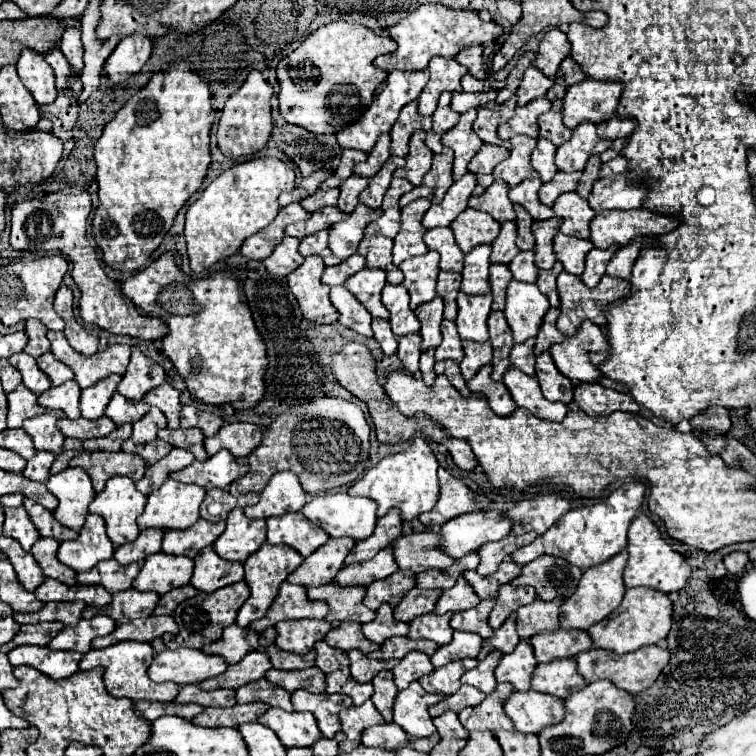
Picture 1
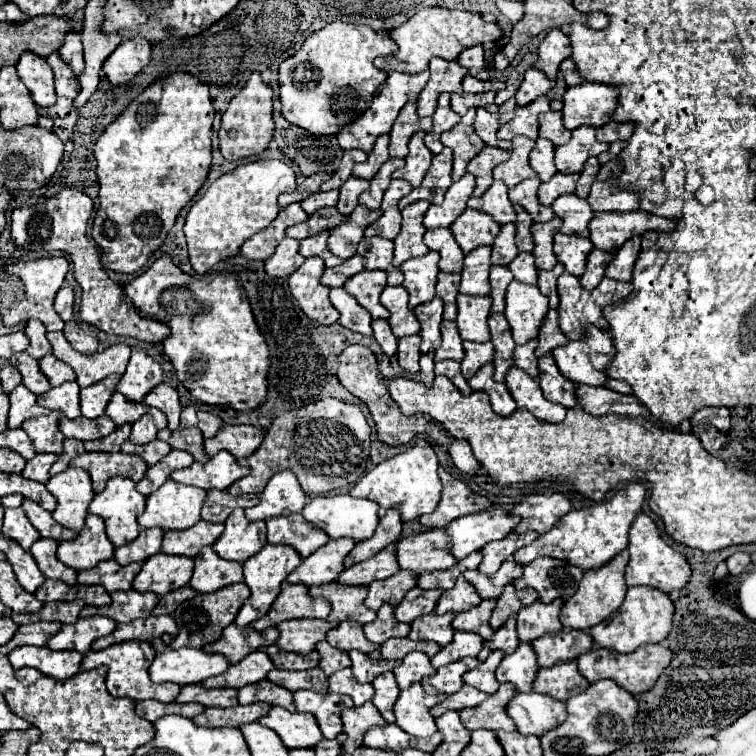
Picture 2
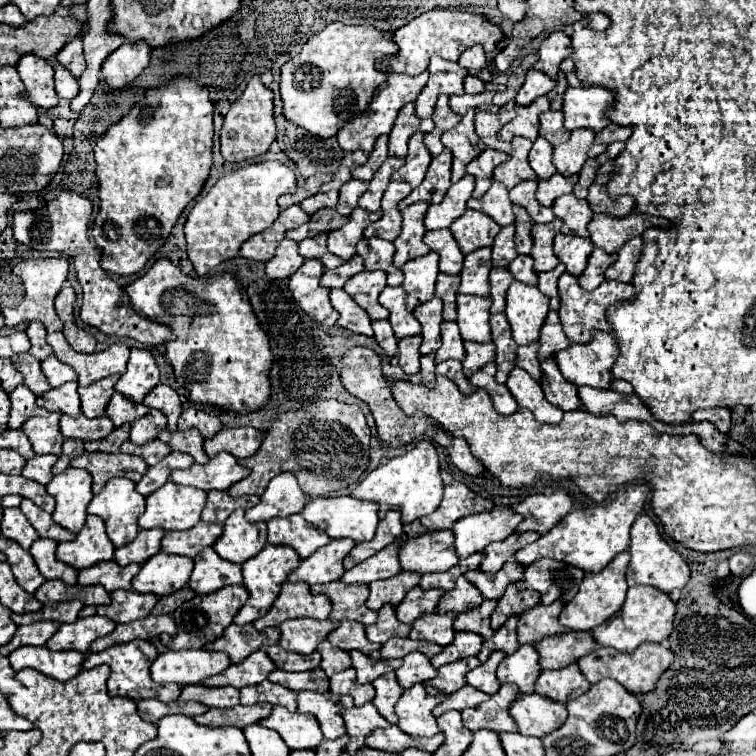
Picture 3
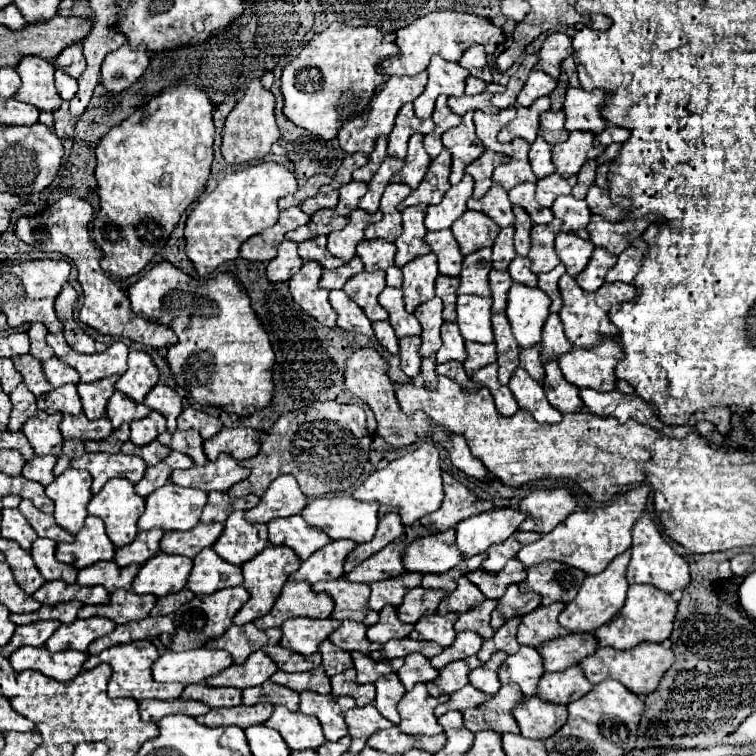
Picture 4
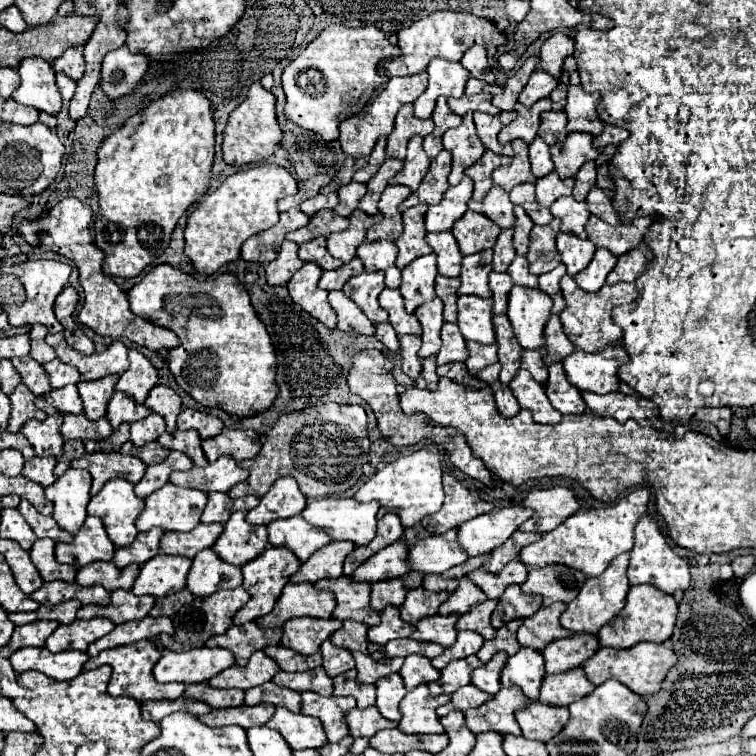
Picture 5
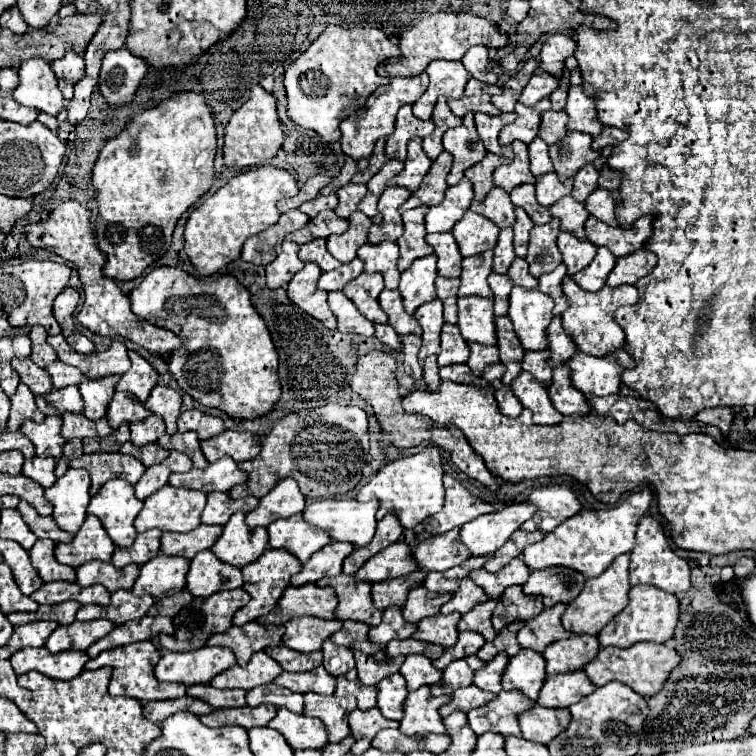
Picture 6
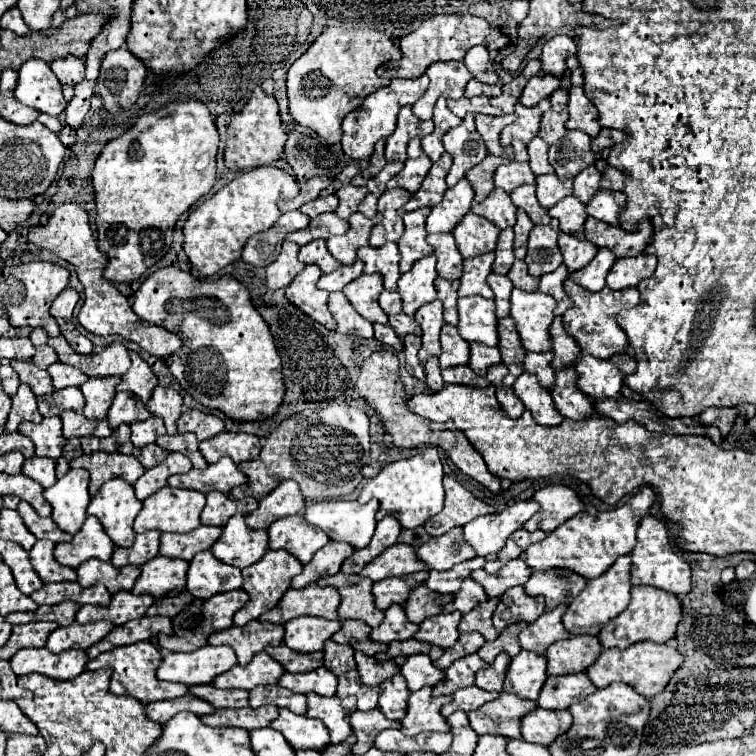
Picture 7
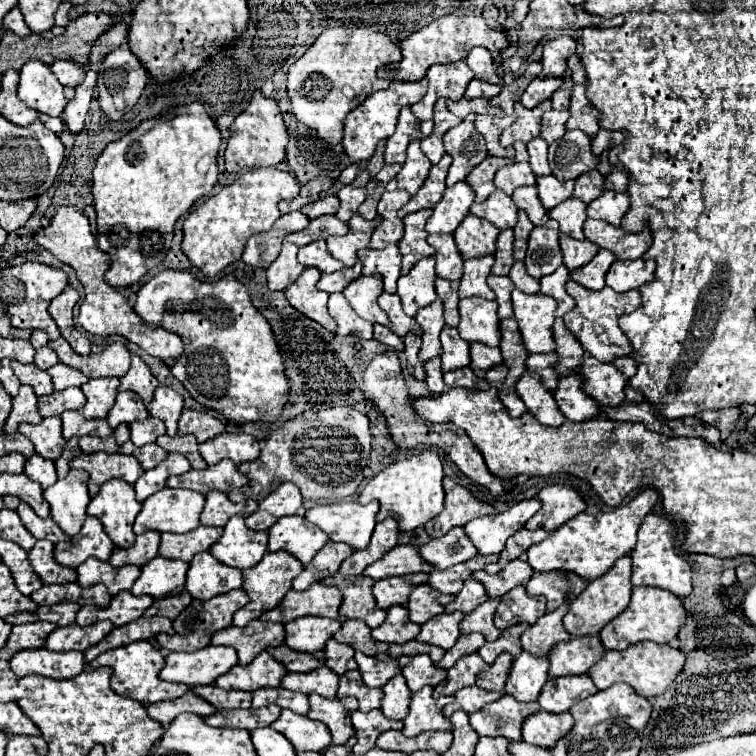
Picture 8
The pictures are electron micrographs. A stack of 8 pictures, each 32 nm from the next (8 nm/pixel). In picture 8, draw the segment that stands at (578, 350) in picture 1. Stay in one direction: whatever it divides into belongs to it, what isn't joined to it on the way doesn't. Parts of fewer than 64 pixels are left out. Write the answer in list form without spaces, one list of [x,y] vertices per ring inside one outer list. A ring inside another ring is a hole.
[[[586,356],[582,364],[582,378],[584,390],[598,402],[598,404],[622,404],[626,400],[624,388],[628,380],[636,374],[638,364],[634,358],[616,358],[610,364],[604,364],[592,356]]]

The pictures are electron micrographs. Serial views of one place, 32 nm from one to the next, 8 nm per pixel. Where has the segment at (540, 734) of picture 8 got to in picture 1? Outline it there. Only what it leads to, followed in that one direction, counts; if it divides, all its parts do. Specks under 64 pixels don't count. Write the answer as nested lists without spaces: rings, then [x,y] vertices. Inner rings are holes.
[[[534,690],[514,692],[506,700],[504,710],[512,718],[516,730],[522,734],[538,734],[546,726],[564,720],[564,702],[556,696]]]

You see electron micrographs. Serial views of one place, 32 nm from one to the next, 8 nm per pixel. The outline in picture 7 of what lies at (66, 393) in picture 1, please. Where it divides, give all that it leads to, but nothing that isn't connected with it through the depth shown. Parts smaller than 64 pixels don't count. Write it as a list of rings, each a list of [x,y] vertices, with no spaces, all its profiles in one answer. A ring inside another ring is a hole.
[[[64,388],[64,390],[54,390],[52,394],[38,396],[38,412],[46,416],[60,416],[64,410],[74,410],[80,412],[84,408],[84,396],[80,388]]]

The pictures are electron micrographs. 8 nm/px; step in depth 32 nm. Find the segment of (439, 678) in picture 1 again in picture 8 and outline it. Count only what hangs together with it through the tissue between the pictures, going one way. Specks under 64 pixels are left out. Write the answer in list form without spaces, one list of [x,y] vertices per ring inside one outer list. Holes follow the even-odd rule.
[[[460,658],[450,670],[448,670],[448,678],[434,690],[434,696],[448,696],[448,694],[456,694],[460,688],[472,686],[476,684],[476,674],[474,670],[470,670],[468,662],[464,658]]]

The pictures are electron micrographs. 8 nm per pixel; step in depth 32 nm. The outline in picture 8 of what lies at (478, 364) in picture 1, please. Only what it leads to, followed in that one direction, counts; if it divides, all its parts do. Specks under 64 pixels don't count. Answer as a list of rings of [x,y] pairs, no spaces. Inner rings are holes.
[[[472,342],[470,344],[470,358],[472,358],[470,368],[480,378],[484,378],[484,374],[488,372],[488,368],[492,368],[496,364],[502,364],[500,348],[492,348],[492,346],[486,346],[486,344],[480,344],[480,342]]]

